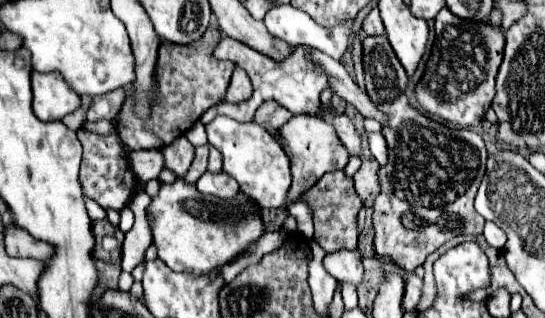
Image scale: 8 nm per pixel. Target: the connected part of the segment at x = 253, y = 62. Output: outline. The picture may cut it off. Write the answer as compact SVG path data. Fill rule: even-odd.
M222 38L222 42L214 50L214 58L216 60L232 60L236 66L246 70L246 74L248 74L248 78L250 78L250 82L254 86L254 92L252 92L252 96L248 100L238 102L238 104L226 104L226 102L216 104L212 110L208 110L200 118L200 122L208 124L216 116L228 116L228 118L234 118L238 122L250 122L254 112L256 112L256 108L260 104L268 102L268 100L278 102L280 106L284 106L292 114L314 114L320 108L320 92L330 88L330 86L328 86L326 76L322 76L316 70L312 70L312 66L302 56L302 52L304 50L298 50L298 54L286 58L284 62L276 62L276 60L268 58L266 54L260 54L258 50L252 50L250 46L244 46L242 42L236 42L232 38Z

